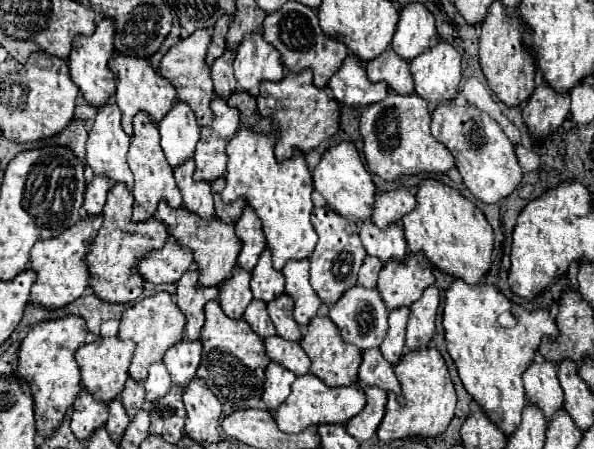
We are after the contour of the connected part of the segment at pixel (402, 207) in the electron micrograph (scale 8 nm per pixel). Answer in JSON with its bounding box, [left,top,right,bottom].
[373,187,415,227]

